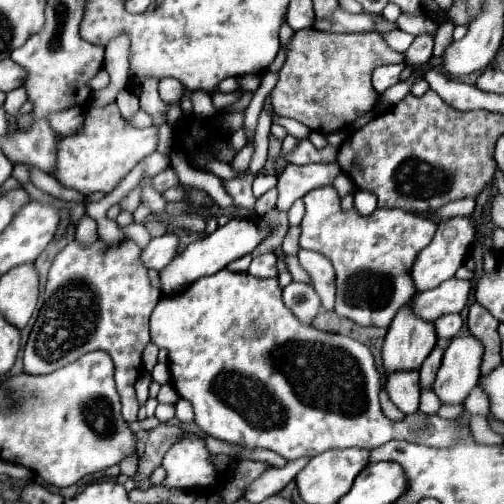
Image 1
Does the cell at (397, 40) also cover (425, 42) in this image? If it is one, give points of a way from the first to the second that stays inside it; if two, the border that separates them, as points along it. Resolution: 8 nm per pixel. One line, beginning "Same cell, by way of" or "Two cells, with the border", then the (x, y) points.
Two cells, with the border (403, 53), (412, 45), (412, 42), (415, 40), (415, 37)

